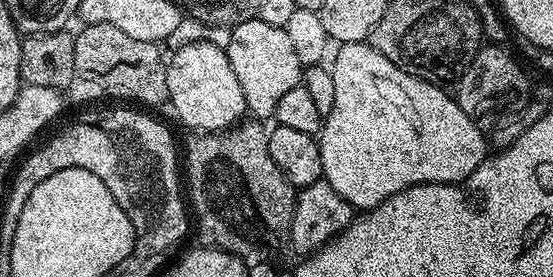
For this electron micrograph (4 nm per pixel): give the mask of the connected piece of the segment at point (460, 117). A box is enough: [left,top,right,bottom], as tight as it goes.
[317,43,488,210]

